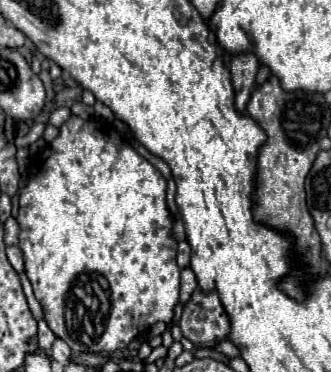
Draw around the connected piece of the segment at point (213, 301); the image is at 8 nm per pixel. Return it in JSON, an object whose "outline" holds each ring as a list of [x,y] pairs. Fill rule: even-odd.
{"outline":[[[196,291],[184,305],[180,317],[182,335],[202,347],[212,347],[218,339],[224,339],[228,335],[228,325],[228,315],[216,291],[208,295]]]}

